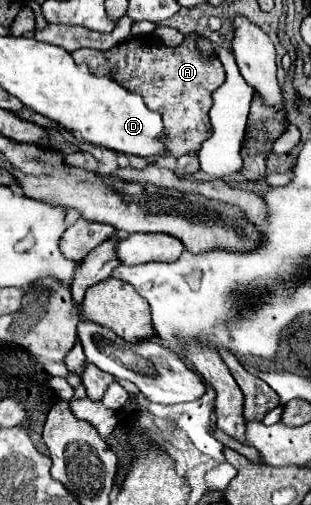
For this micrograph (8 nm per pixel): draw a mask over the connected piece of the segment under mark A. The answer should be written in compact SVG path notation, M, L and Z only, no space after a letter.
M149 34L149 36L133 36L133 38L113 46L109 50L77 50L77 52L71 52L71 56L77 64L87 64L89 70L95 76L109 76L111 80L115 80L117 84L121 84L129 92L141 94L143 100L147 102L147 106L151 110L157 110L163 116L165 132L161 134L161 140L165 140L165 154L145 158L151 164L155 164L163 156L179 158L183 154L197 154L199 142L205 140L205 136L209 136L211 94L213 94L213 90L217 90L225 82L225 72L223 72L223 66L217 60L215 54L211 54L211 56L201 54L201 50L197 48L197 38L199 38L199 34L187 34L185 40L179 46L171 48L171 46L165 46L157 36Z

